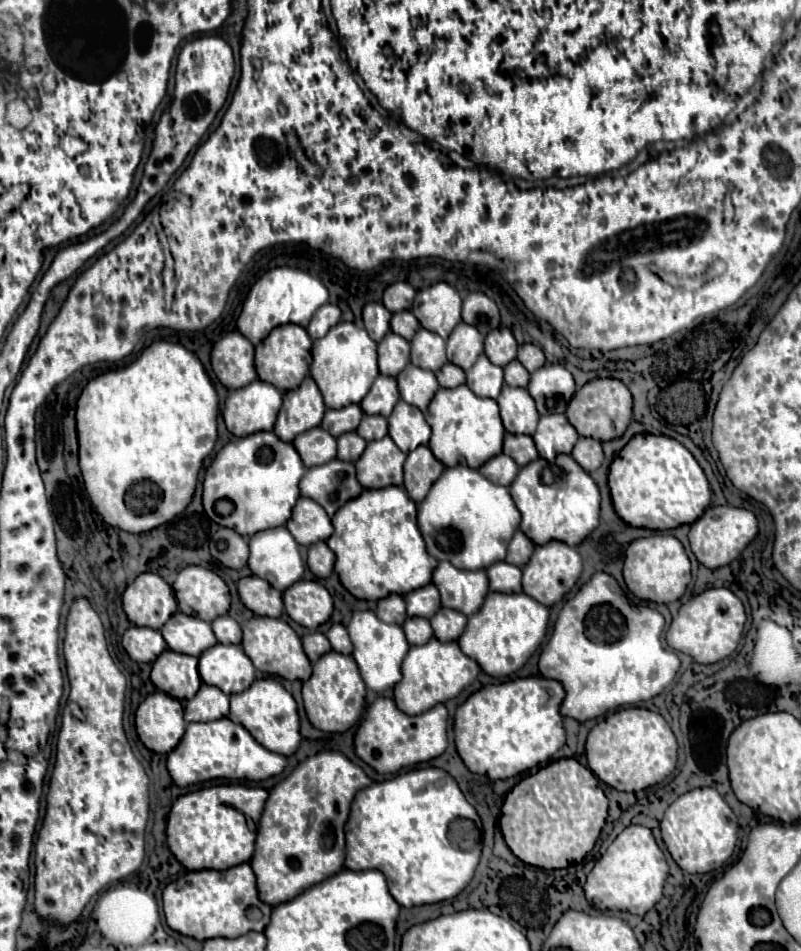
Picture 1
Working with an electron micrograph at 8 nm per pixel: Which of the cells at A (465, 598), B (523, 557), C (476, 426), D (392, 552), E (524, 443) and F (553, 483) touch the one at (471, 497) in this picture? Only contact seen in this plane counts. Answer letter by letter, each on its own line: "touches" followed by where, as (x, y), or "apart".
A: touches (459, 567)
B: touches (508, 542)
C: touches (462, 464)
D: touches (423, 537)
E: apart
F: touches (516, 506)

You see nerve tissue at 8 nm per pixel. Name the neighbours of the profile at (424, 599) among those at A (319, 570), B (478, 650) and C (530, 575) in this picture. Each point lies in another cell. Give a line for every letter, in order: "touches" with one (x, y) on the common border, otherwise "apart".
A: apart
B: apart
C: apart

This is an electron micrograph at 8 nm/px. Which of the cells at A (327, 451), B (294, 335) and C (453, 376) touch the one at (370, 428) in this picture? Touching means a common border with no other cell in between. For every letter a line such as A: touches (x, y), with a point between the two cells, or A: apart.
A: apart
B: apart
C: apart

